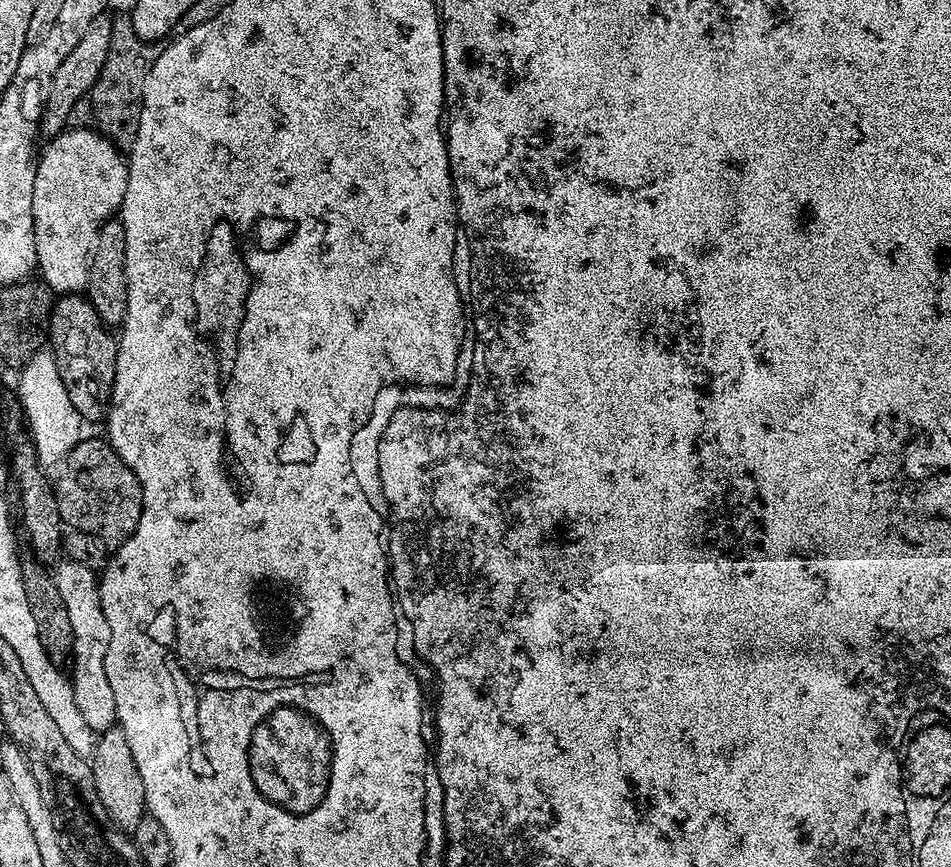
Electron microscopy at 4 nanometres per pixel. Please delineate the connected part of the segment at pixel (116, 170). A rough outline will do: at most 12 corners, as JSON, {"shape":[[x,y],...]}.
{"shape":[[93,128],[43,145],[36,266],[56,294],[88,286],[128,161]]}

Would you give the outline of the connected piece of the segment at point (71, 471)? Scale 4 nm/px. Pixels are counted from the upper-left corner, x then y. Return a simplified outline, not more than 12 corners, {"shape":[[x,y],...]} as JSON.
{"shape":[[82,438],[54,476],[69,529],[119,546],[142,486],[107,439]]}

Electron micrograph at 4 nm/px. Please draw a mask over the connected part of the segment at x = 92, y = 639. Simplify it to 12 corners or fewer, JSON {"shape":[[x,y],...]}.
{"shape":[[93,569],[54,579],[72,627],[72,698],[88,729],[117,723],[104,659],[110,626]]}

